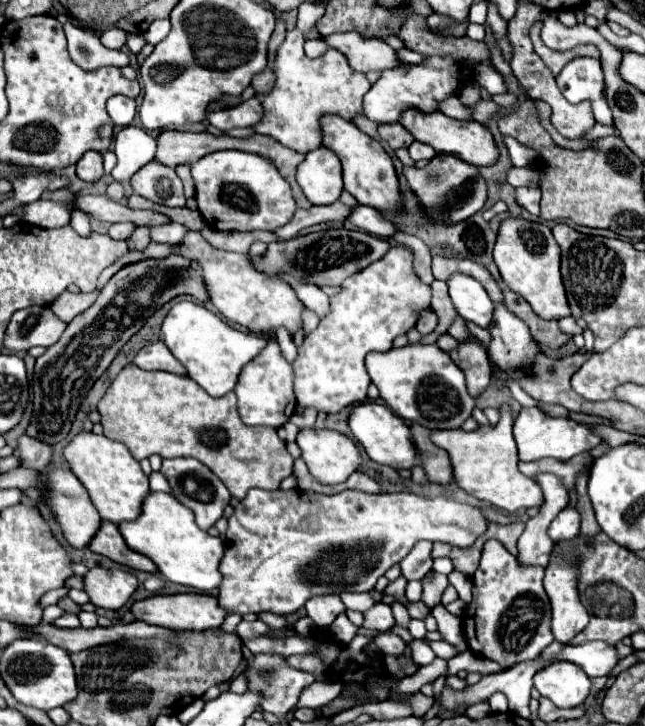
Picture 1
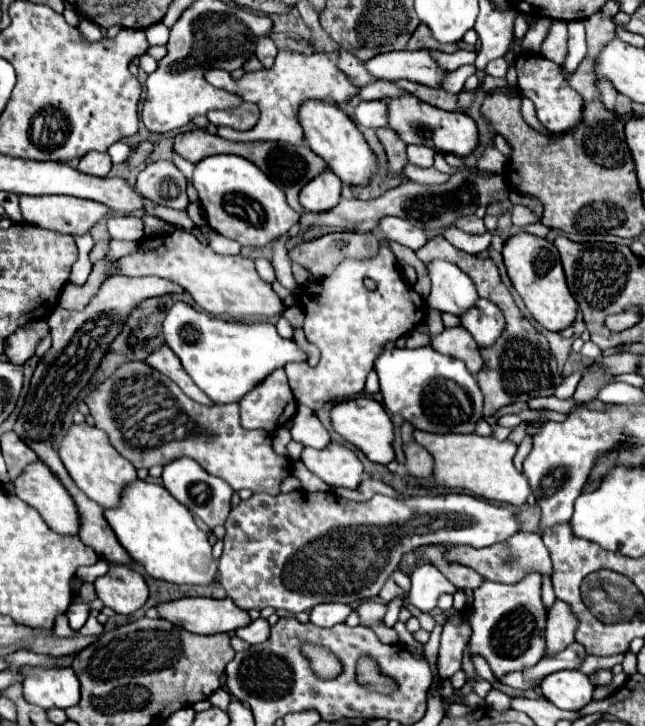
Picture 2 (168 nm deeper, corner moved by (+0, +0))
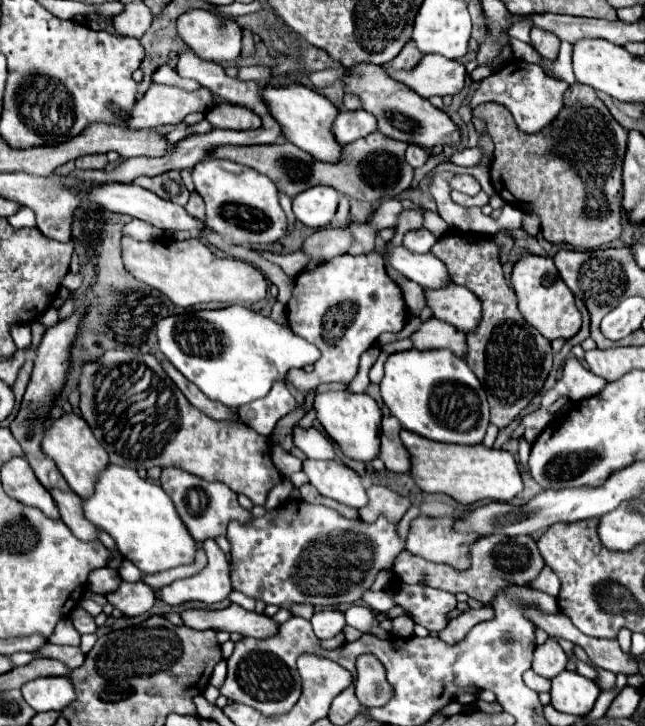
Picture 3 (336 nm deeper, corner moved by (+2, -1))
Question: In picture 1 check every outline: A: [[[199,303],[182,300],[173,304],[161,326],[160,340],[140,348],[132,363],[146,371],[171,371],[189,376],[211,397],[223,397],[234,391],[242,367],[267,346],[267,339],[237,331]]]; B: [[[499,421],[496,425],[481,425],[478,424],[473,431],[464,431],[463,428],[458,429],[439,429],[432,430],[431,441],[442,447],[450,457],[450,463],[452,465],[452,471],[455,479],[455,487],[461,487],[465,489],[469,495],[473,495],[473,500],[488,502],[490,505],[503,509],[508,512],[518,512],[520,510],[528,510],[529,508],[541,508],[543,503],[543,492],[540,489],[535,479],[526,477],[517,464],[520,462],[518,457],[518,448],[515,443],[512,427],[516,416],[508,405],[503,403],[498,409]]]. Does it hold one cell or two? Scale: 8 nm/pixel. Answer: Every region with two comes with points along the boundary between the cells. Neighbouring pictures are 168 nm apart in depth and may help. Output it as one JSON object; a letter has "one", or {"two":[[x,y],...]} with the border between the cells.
{"A":{"two":[[159,340],[178,361],[186,375]]},"B":"one"}

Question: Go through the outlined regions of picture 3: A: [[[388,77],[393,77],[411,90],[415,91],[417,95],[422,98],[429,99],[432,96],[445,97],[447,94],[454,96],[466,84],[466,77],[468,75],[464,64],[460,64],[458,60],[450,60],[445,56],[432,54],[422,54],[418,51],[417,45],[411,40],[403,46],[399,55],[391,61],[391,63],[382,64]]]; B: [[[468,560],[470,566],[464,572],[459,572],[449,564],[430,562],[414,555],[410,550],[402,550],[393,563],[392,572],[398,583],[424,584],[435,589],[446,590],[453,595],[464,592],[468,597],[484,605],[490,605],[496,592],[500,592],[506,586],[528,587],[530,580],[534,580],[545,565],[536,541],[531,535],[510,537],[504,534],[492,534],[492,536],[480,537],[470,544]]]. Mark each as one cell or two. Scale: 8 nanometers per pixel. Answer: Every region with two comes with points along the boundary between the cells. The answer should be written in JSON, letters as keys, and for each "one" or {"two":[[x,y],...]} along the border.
{"A":{"two":[[423,55],[414,66],[408,69],[396,68],[389,63]]},"B":"one"}

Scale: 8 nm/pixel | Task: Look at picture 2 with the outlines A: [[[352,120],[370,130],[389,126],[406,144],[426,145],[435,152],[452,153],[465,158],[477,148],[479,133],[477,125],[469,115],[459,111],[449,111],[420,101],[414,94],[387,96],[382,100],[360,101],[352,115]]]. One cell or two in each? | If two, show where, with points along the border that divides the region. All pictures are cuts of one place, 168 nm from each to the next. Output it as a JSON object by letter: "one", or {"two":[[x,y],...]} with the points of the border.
{"A":{"two":[[383,100],[383,104],[386,107],[388,125]]}}

